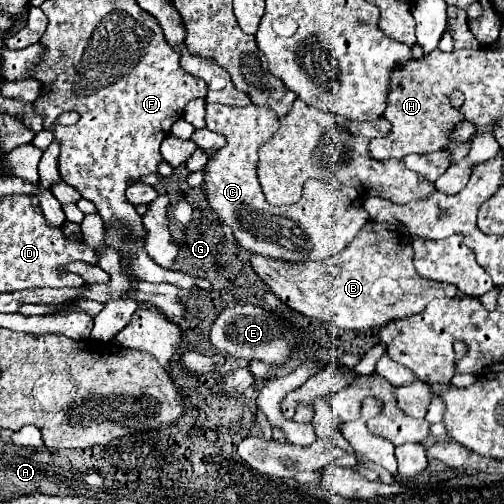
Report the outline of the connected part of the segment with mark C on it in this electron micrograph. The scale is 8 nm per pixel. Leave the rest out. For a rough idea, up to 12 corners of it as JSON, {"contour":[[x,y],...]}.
{"contour":[[206,104],[228,144],[206,164],[214,212],[250,252],[284,262],[344,250],[368,212],[336,180],[272,206],[258,182],[274,110]]}

